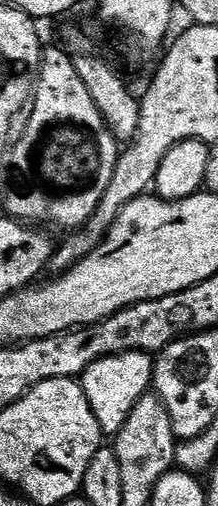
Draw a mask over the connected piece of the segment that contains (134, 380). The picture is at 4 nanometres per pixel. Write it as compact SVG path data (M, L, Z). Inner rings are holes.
M143 349L124 351L116 355L108 355L104 359L96 359L82 372L80 384L84 395L88 395L88 407L92 407L92 415L96 415L96 423L100 423L103 434L116 435L128 423L132 409L145 393L151 392L154 383L155 358Z

